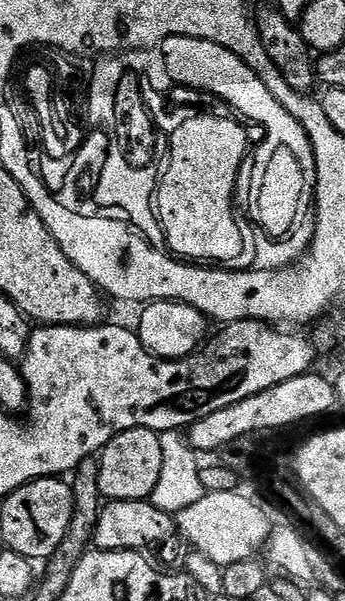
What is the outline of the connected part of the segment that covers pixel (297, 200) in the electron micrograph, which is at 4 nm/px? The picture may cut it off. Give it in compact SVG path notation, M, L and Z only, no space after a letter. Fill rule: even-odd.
M174 41L174 43L164 46L164 50L168 54L168 66L172 66L172 72L177 78L183 78L183 80L198 86L211 87L211 90L226 94L228 100L232 100L248 116L268 124L272 144L266 144L260 152L260 158L258 158L254 186L252 186L254 188L254 192L252 192L254 216L258 218L258 222L262 222L274 234L282 234L288 226L304 226L306 220L313 217L314 214L314 206L302 206L302 202L315 203L316 201L316 161L312 145L302 128L302 124L298 124L298 120L294 120L294 116L290 116L290 112L286 112L286 108L282 108L282 104L278 104L278 100L274 100L274 96L270 96L266 84L262 84L262 80L258 80L254 71L246 64L242 64L242 60L238 60L238 56L234 56L231 49L216 50L216 46L200 42Z

